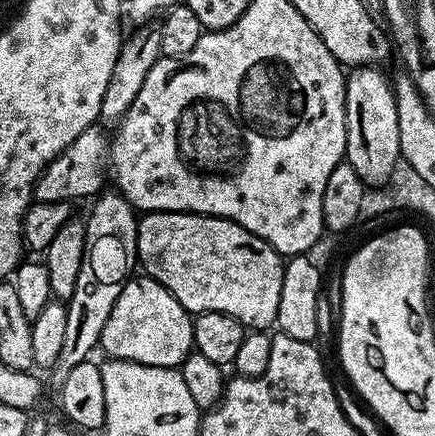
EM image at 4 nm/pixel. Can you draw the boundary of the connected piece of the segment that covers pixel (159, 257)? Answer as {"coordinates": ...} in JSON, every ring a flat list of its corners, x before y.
{"coordinates":[[143,212,138,222,138,265,145,276,151,277,156,283,160,283,186,308,191,315,199,313,223,313,232,315,240,324,250,331,266,331,278,320,280,311,280,287,284,287,284,257,277,253,268,242,252,235,244,227,240,227,234,221,227,221,224,217,207,217,204,213,148,213]]}

